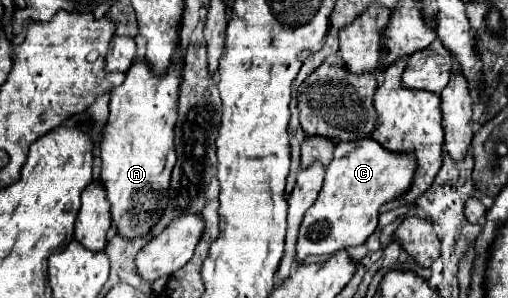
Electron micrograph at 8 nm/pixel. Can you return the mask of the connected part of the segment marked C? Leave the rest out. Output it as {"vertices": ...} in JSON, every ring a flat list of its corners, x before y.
{"vertices":[[359,139,353,145,351,141,337,143,333,161,325,173,323,189,317,201,303,215,297,235,295,261,303,263,307,255,333,255,339,249,363,245,377,229,379,207,389,199,403,195,405,187,411,187,413,171,413,155,389,153,373,139]]}

